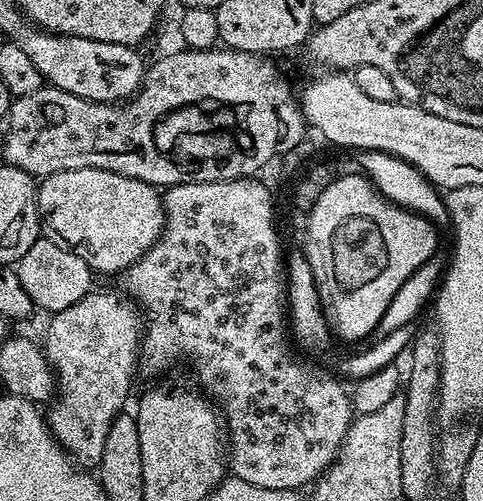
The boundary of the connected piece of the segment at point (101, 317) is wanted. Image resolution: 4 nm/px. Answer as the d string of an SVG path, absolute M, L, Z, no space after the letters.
M93 290L82 301L74 301L70 309L62 309L51 316L48 332L42 338L42 350L56 377L54 398L46 411L46 422L63 451L84 469L97 466L106 443L108 426L125 410L132 374L138 371L138 356L142 338L142 315L137 306L119 294Z

